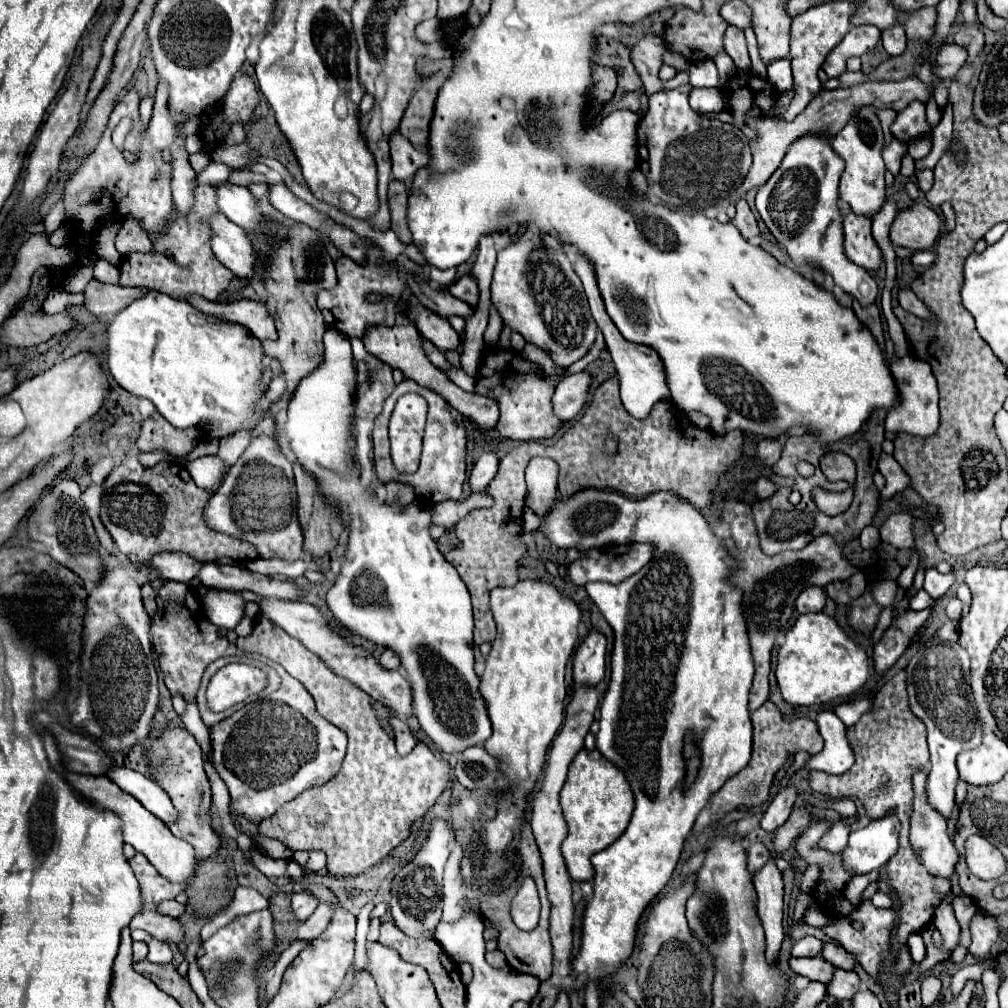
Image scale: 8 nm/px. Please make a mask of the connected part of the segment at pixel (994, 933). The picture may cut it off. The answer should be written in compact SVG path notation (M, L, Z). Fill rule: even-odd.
M977 912L973 916L971 924L969 924L969 930L971 930L971 946L969 946L969 952L979 962L985 962L989 958L989 952L991 952L993 942L999 938L999 930L997 930L997 924L995 924L993 916L991 914Z

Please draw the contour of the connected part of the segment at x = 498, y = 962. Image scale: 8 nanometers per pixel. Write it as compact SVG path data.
M498 949L486 951L485 959L494 968L503 968L508 965L505 955Z

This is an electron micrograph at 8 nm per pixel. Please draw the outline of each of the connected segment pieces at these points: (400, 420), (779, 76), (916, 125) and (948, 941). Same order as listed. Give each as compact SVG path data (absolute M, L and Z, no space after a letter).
M401 396L395 404L389 422L389 438L391 458L401 474L413 474L419 466L425 416L427 402L423 396Z
M775 60L775 64L767 66L769 72L769 84L775 88L775 92L787 92L793 88L793 72L789 60Z
M911 102L903 112L897 114L891 126L891 132L899 140L913 140L931 132L931 128L927 128L927 122L925 122L925 104Z
M943 900L943 904L939 906L939 912L935 912L935 928L941 932L943 936L943 950L951 952L953 948L959 946L961 940L961 926L953 914L953 908Z

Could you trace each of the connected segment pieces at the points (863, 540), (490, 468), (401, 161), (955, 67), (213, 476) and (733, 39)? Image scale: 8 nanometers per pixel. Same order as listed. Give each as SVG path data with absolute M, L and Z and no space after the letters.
M869 525L861 531L859 540L863 549L873 549L880 542L879 530L873 525Z
M493 448L485 450L479 456L479 460L475 462L473 470L471 470L471 480L469 480L471 482L471 490L479 492L481 488L489 486L491 478L497 474L497 468L499 468L499 458L497 458L495 450Z
M397 132L395 136L391 136L391 160L393 160L391 176L395 180L413 178L417 170L427 168L429 164L429 156L425 152L419 152L411 142L403 140L403 136L399 136Z
M943 44L937 50L935 62L931 66L931 74L941 80L951 80L959 72L959 68L965 64L967 52L965 48L959 48L957 44Z
M203 456L187 464L187 470L193 478L193 482L199 488L213 490L219 486L223 476L223 460L219 456Z
M727 26L727 32L723 36L723 44L727 54L733 58L733 62L737 64L737 70L741 74L751 74L751 58L747 54L747 46L745 46L745 36L743 30L737 26Z

